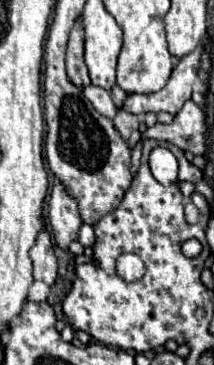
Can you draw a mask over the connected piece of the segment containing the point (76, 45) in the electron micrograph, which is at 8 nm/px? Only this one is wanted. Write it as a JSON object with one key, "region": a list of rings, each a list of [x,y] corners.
{"region":[[[81,20],[75,22],[75,28],[71,30],[69,44],[67,44],[67,78],[79,90],[89,86],[89,72],[87,72],[87,66],[83,60],[83,26],[81,26]]]}

